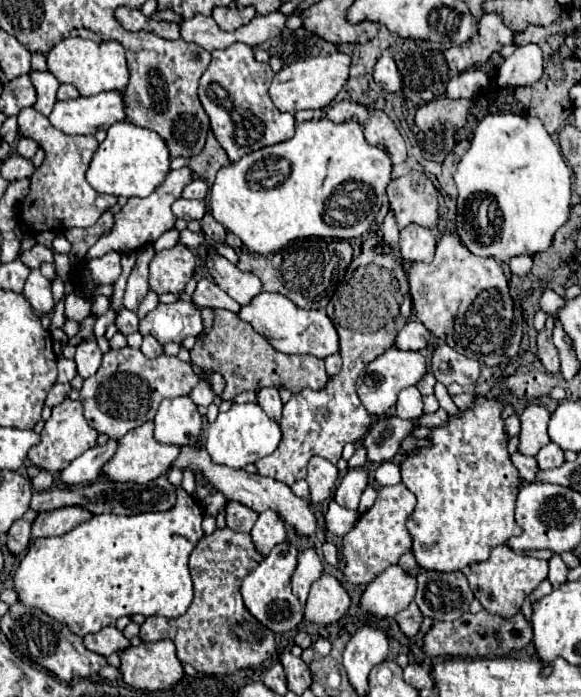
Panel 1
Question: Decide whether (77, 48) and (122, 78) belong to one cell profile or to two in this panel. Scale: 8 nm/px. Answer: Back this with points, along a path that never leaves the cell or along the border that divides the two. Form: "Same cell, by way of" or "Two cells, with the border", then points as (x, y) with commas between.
Same cell, by way of (99, 61)

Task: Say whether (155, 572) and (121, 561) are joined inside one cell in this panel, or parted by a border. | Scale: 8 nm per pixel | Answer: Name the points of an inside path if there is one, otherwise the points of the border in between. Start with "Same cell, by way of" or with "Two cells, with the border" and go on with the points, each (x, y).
Same cell, by way of (138, 562)

